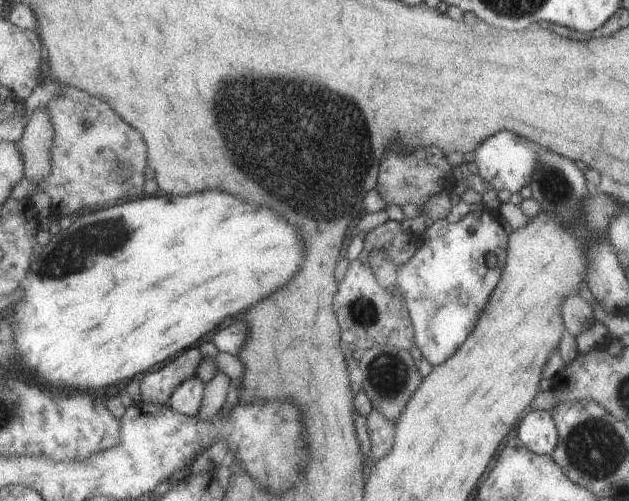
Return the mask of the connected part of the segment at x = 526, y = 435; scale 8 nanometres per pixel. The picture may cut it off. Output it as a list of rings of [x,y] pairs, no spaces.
[[[531,410],[515,425],[519,441],[534,454],[550,454],[557,445],[557,430],[550,410]]]

